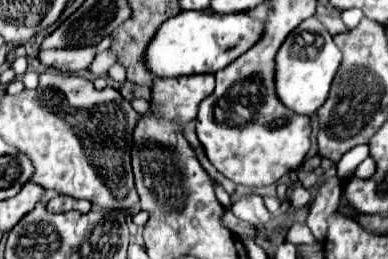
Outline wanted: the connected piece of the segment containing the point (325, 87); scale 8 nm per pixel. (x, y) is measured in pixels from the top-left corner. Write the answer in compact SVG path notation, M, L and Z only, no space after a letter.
M314 16L306 18L292 30L292 34L284 40L282 48L278 50L276 56L278 98L282 100L282 104L290 106L290 110L312 116L326 102L332 80L340 68L340 62L342 52L334 44L332 34L326 30L326 26Z

